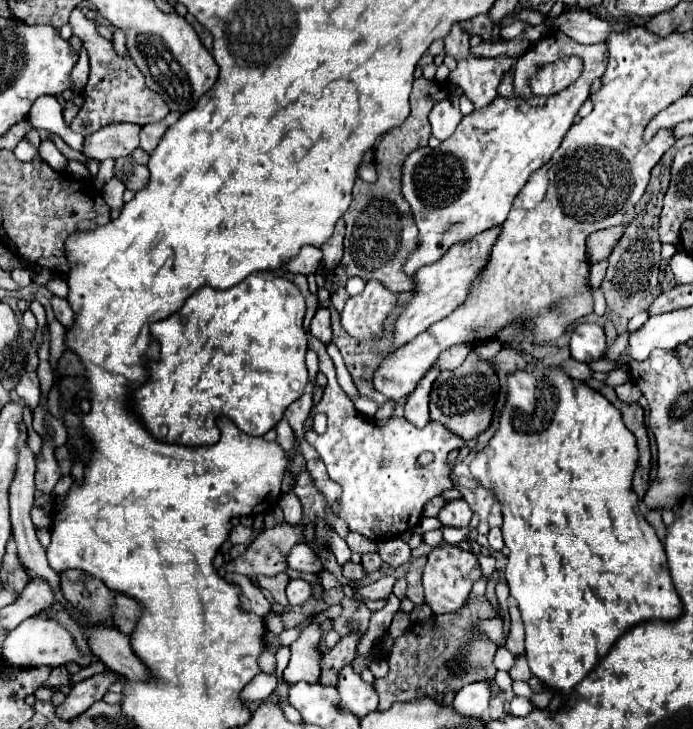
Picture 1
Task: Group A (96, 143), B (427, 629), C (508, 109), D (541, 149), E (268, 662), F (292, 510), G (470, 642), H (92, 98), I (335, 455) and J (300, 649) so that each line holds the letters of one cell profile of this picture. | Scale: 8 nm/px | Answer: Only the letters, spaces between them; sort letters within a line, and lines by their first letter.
A
B G
C D
E
F
H
I
J

